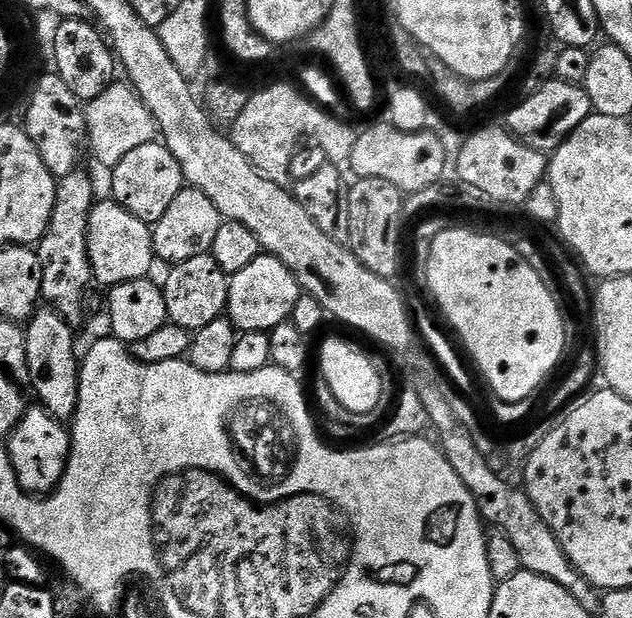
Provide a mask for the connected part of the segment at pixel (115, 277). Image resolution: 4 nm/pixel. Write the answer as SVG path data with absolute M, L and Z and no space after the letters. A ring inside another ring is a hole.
M114 200L96 201L89 216L89 260L91 272L96 283L104 288L120 286L138 278L146 278L152 272L151 265L156 265L153 230L148 223L137 220L123 206Z

